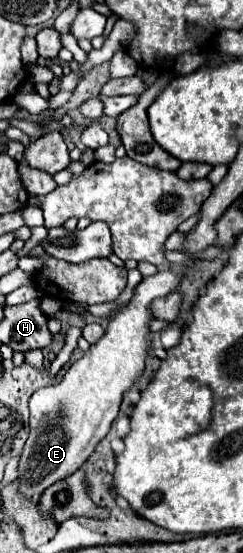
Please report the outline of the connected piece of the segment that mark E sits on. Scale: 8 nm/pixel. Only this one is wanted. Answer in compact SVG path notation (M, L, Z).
M169 265L157 275L143 279L137 285L129 305L125 305L111 317L105 335L67 369L61 383L37 389L33 393L29 401L29 437L17 467L21 497L37 503L47 487L67 479L71 473L81 469L97 443L107 435L113 419L119 413L123 393L133 385L137 377L143 375L145 369L145 357L149 347L147 325L153 319L149 303L155 297L171 293L177 287L179 279L181 275L175 265Z

